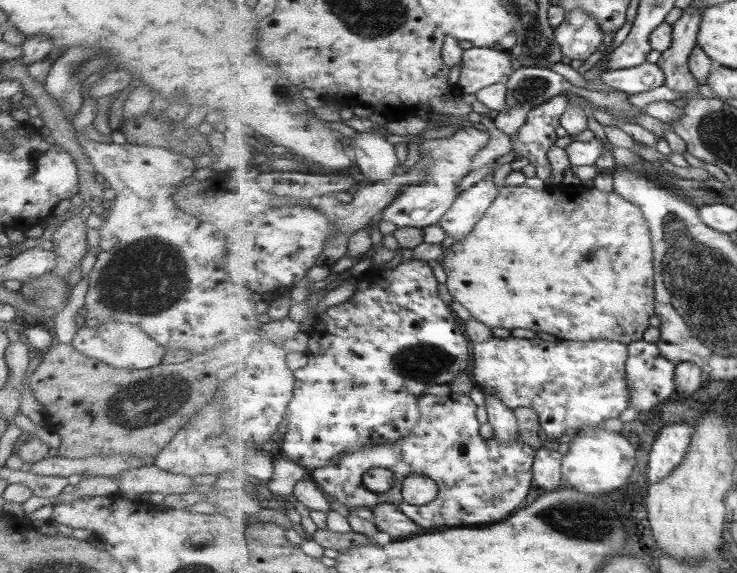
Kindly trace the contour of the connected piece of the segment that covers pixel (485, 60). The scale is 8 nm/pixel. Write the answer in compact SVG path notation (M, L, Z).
M478 47L465 50L459 88L478 94L482 88L506 80L515 70L514 57L499 48Z

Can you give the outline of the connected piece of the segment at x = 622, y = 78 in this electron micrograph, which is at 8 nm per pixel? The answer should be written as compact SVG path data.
M649 61L623 69L612 69L600 76L606 86L611 86L628 94L642 94L666 85L666 73L659 63Z

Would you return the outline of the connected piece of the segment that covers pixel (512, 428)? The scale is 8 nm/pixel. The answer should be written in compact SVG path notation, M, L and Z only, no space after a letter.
M490 393L486 395L486 407L489 422L494 426L494 436L498 437L500 442L510 444L510 442L520 440L521 432L515 409L508 406L500 396Z

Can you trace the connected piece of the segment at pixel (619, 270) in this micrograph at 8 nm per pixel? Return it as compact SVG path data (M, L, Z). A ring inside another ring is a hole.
M524 184L506 185L500 196L494 201L484 218L473 231L460 242L452 245L445 255L443 266L448 274L448 289L456 300L466 307L472 316L485 322L492 328L528 328L537 332L546 332L566 340L590 342L592 340L614 340L632 344L644 340L646 330L652 326L652 318L657 316L657 272L655 269L655 243L650 221L640 205L626 200L619 192L602 192L594 186L558 185L546 190L536 190Z

